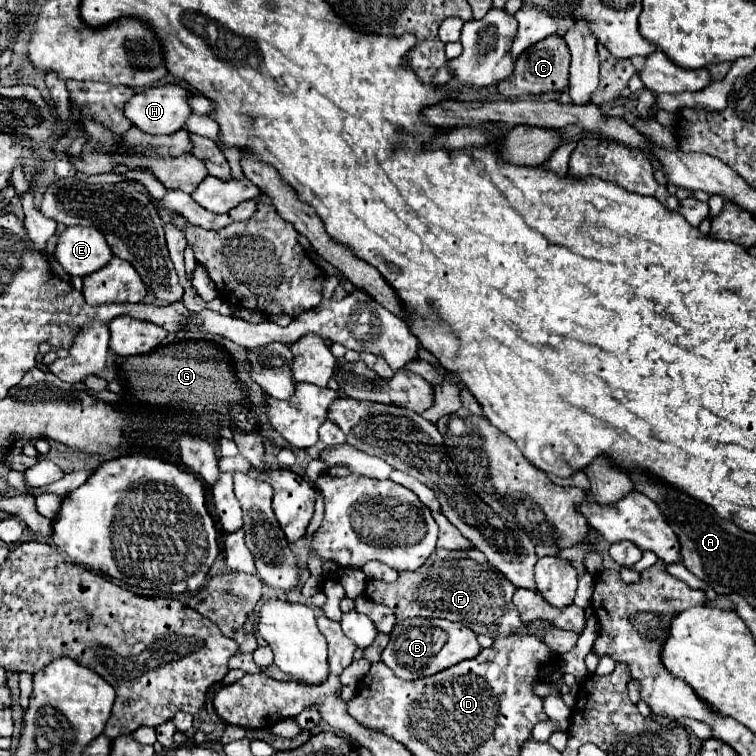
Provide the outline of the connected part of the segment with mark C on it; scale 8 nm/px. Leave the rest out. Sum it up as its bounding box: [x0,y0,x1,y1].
[497,34,571,98]

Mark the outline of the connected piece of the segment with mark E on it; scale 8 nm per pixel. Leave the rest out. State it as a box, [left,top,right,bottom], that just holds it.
[55,226,113,276]

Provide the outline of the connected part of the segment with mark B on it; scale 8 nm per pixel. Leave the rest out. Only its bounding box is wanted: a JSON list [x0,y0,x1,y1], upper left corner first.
[381,618,481,680]

